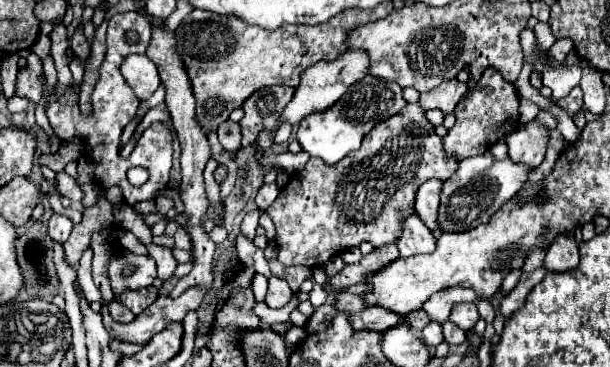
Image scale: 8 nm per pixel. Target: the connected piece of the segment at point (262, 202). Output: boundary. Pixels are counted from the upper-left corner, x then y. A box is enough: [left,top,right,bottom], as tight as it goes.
[255,182,279,210]

